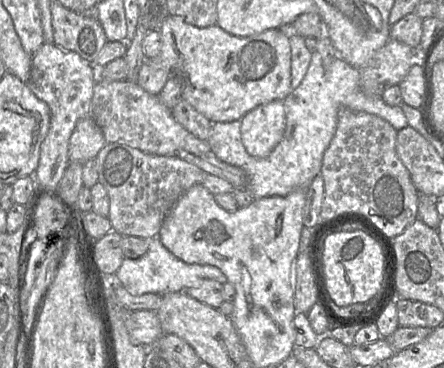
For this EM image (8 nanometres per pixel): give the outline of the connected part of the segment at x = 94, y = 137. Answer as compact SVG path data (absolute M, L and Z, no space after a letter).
M89 115L80 118L69 139L69 160L85 163L95 158L105 144L103 132L93 117Z

